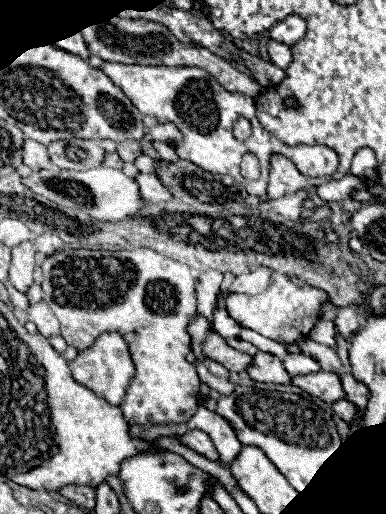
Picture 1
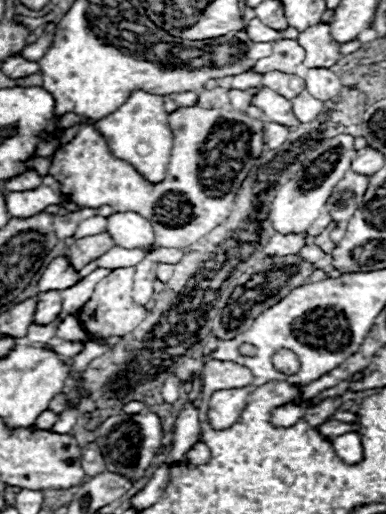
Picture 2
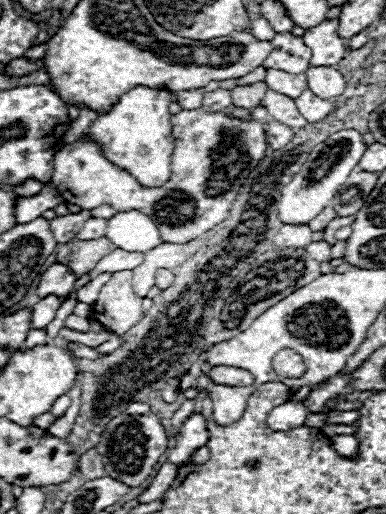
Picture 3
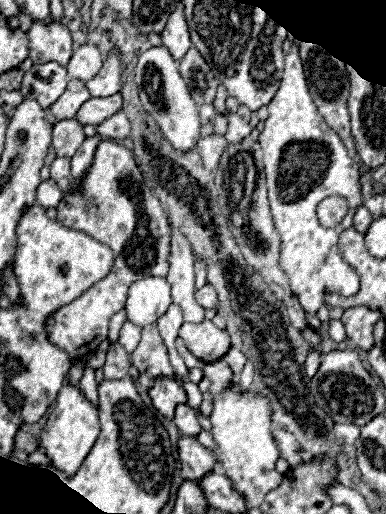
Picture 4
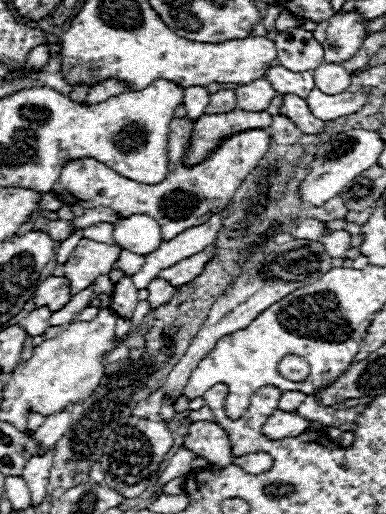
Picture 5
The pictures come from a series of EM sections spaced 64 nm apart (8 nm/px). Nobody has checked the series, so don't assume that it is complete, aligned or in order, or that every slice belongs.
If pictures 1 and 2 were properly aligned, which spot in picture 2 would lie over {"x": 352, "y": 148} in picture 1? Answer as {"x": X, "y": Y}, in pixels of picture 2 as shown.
{"x": 215, "y": 449}

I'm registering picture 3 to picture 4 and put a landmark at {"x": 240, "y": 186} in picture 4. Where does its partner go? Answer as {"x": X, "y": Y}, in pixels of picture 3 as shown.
{"x": 277, "y": 272}

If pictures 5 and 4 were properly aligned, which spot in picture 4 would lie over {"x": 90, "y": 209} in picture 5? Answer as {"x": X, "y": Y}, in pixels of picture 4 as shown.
{"x": 108, "y": 332}

